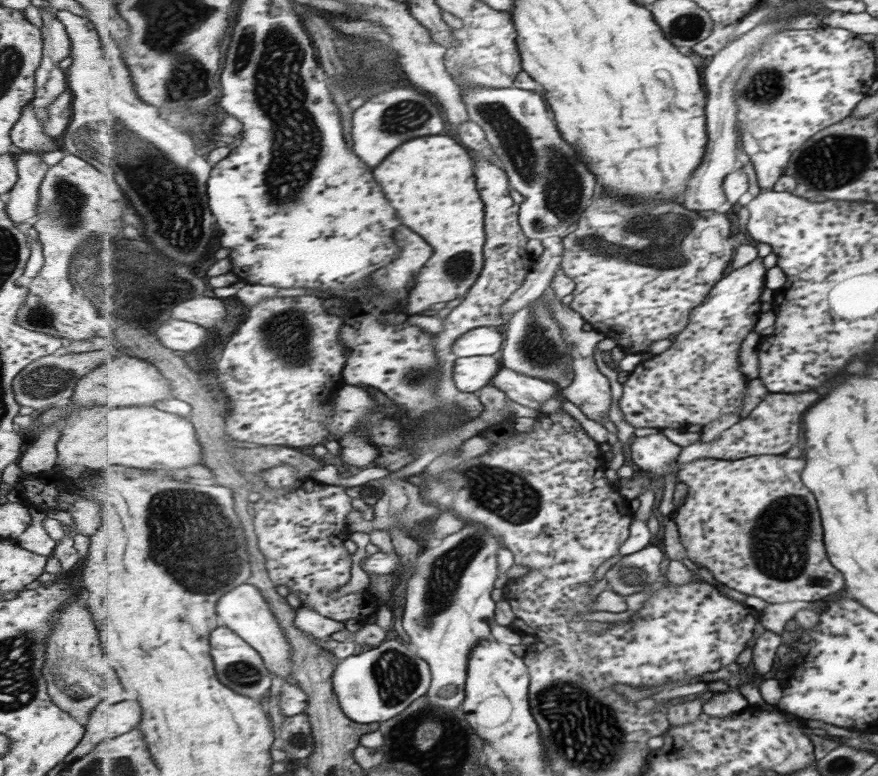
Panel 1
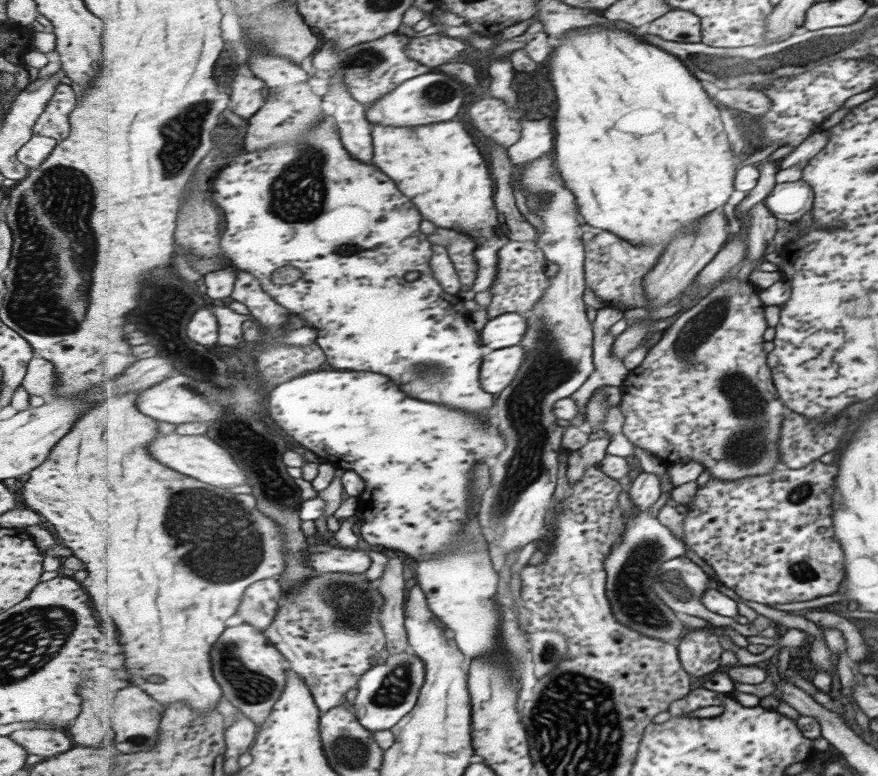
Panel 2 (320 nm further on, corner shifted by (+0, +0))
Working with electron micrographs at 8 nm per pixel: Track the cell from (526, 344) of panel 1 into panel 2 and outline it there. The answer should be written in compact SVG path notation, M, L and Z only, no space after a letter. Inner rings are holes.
M547 154L541 158L519 166L520 182L525 192L527 208L532 214L542 219L541 233L537 246L543 249L546 257L559 266L559 271L551 278L549 288L529 313L530 328L524 335L522 343L526 348L526 359L523 361L520 373L513 383L497 396L499 414L495 414L501 434L507 436L507 450L499 456L493 468L493 482L491 482L491 509L489 526L495 531L494 540L490 548L494 548L505 559L507 554L515 552L517 548L527 546L529 542L539 540L548 534L548 516L551 515L554 504L554 494L558 488L561 456L564 450L562 445L565 428L559 426L559 417L554 413L554 406L558 400L573 396L586 382L595 370L593 363L593 328L594 323L587 316L585 305L585 262L586 244L583 234L589 230L587 222L579 222L579 210L576 196L567 188L566 181L558 172L555 155Z

